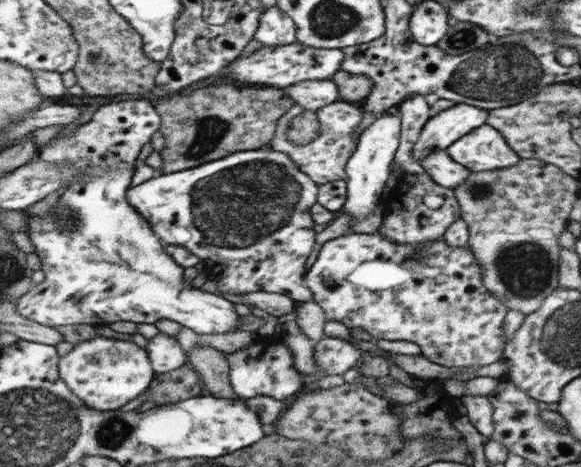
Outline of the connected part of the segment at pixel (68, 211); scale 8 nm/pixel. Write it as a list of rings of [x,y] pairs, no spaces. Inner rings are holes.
[[[148,99],[113,102],[99,106],[93,117],[78,125],[72,134],[54,137],[37,145],[31,162],[48,162],[54,167],[62,165],[72,173],[86,173],[86,176],[82,176],[82,184],[74,179],[74,184],[70,184],[62,196],[46,196],[42,204],[25,209],[25,216],[30,216],[25,232],[30,235],[30,243],[41,260],[45,279],[36,287],[31,287],[26,296],[16,300],[19,315],[47,327],[76,323],[99,326],[118,320],[154,324],[167,318],[198,334],[226,334],[239,328],[241,318],[234,310],[234,304],[217,293],[202,292],[192,287],[190,281],[185,281],[185,268],[174,262],[165,251],[165,244],[150,229],[144,216],[126,200],[140,150],[146,142],[150,142],[152,134],[159,130],[160,123],[161,116]]]

